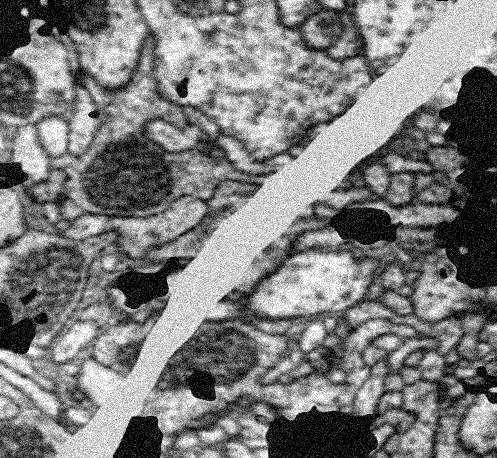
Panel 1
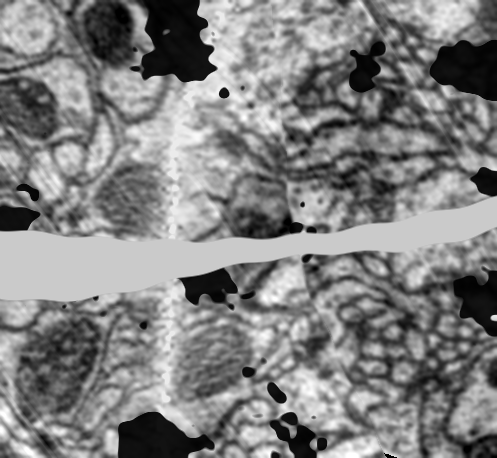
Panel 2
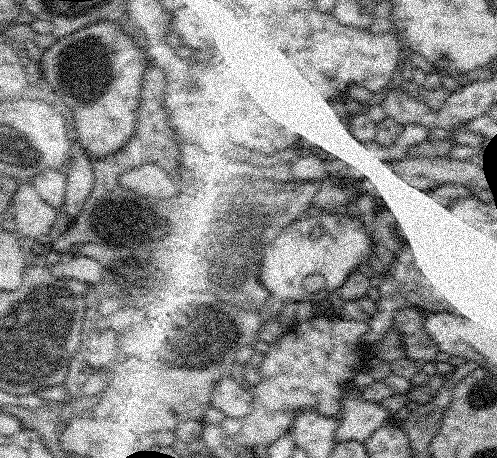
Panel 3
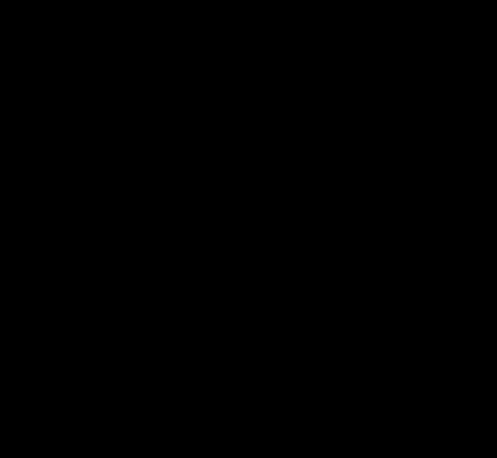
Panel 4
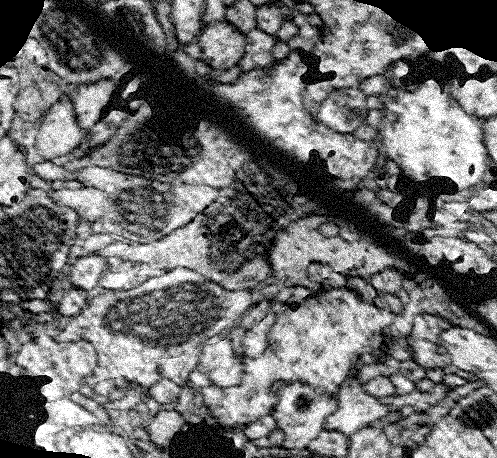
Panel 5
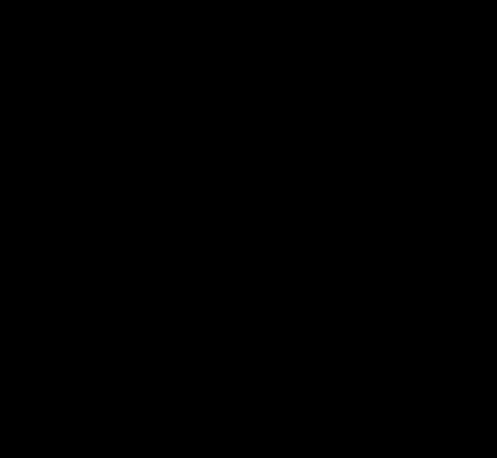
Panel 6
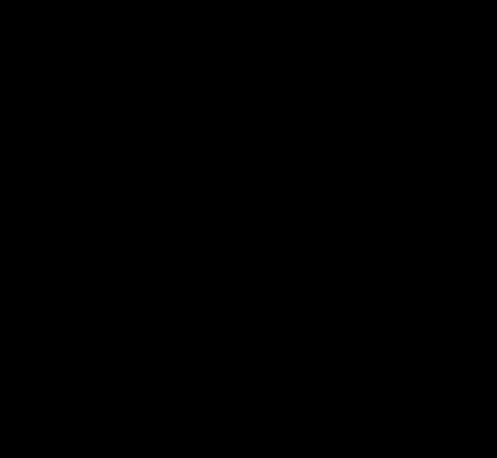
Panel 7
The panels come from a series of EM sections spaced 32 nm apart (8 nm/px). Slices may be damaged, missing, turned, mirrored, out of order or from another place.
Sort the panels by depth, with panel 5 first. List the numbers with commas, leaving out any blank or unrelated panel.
5, 3, 2, 1

